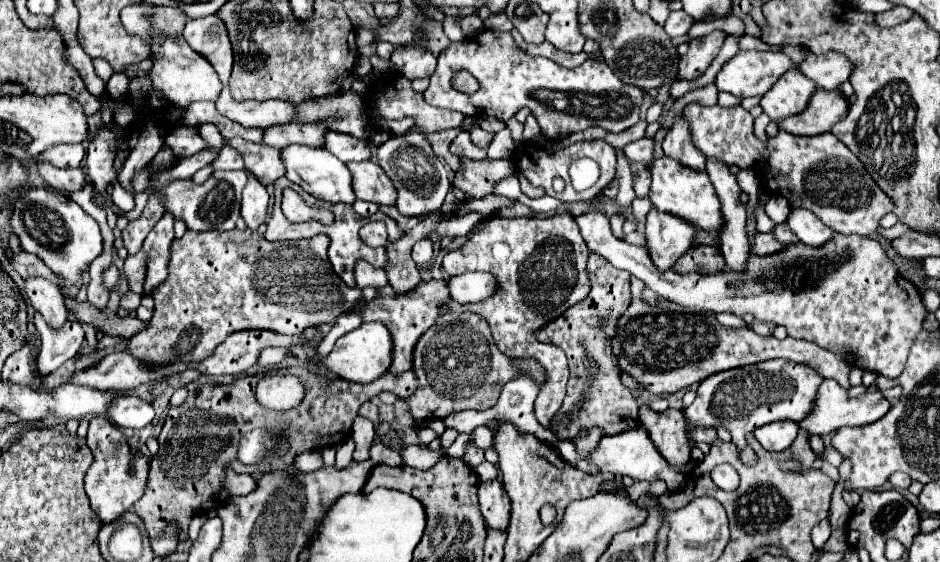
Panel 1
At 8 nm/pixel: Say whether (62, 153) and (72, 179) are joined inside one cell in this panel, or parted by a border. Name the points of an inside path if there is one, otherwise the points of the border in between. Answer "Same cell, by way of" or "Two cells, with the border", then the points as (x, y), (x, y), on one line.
Two cells, with the border (37, 158), (47, 161), (48, 163), (51, 163), (52, 165), (55, 165), (56, 167), (62, 169), (68, 167), (74, 169), (79, 168)

